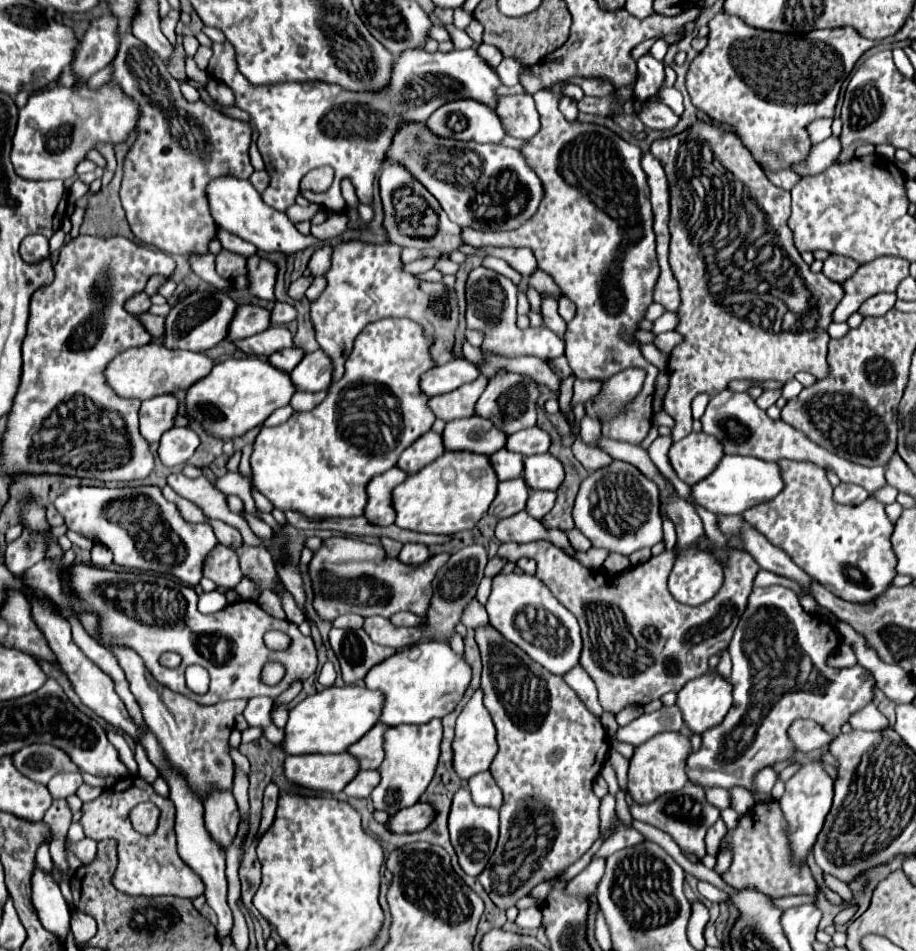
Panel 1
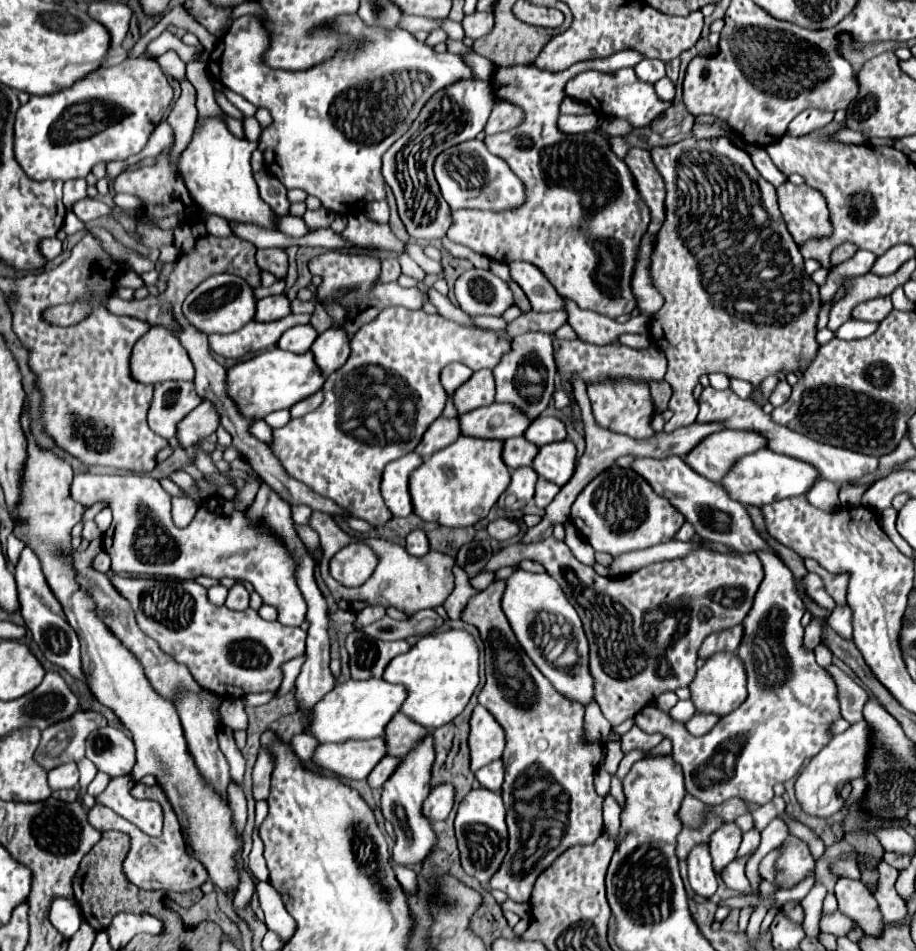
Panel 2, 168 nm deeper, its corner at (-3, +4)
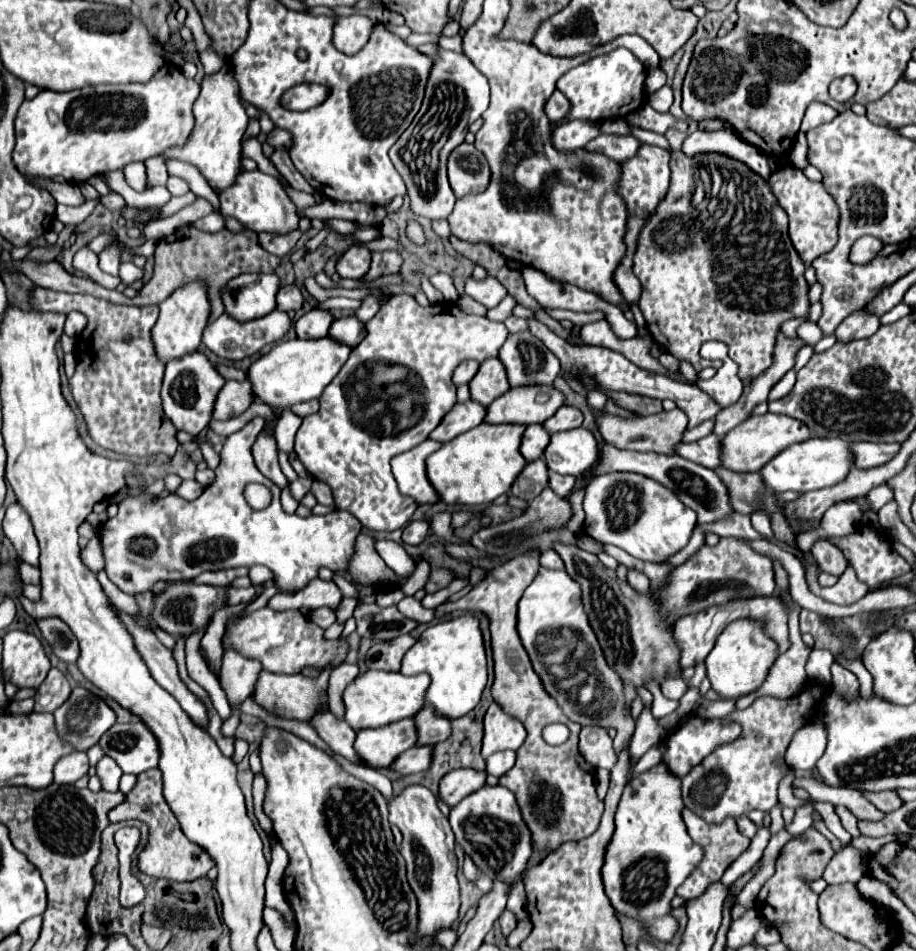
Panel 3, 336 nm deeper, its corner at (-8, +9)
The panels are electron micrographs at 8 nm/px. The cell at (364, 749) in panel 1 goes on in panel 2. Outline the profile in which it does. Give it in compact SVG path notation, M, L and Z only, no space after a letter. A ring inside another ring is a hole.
M396 713L396 717L392 717L392 721L386 725L386 731L382 735L386 741L386 755L392 757L406 755L426 733L428 733L426 727L414 723L402 713Z

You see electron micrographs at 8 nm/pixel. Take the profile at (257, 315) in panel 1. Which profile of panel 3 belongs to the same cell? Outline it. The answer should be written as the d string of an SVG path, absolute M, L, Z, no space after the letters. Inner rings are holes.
M293 284L293 286L283 286L279 290L279 308L277 310L283 310L283 312L289 312L289 310L299 310L303 306L303 294L301 290Z

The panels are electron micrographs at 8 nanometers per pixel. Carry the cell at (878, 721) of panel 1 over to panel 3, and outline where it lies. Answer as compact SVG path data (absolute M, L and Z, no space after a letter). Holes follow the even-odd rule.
M835 662L831 666L831 674L833 674L833 690L837 690L843 696L855 696L855 692L859 690L859 682L853 672L849 672L847 668L841 668Z

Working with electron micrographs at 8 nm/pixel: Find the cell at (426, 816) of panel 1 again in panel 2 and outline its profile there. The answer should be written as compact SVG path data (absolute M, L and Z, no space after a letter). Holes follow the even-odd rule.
M438 785L430 791L430 795L424 801L424 817L428 821L444 821L452 809L454 803L454 789L450 785Z

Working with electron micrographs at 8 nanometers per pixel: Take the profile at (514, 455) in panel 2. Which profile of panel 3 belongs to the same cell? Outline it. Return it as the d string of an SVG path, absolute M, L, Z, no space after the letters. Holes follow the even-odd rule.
M531 424L531 426L527 426L525 436L523 436L523 444L521 444L523 456L529 462L541 458L543 452L545 452L545 448L549 446L549 440L551 440L551 434L543 428L543 424Z

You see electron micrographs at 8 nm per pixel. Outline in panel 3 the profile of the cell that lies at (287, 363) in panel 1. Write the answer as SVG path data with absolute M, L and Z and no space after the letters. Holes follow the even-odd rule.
M315 308L307 314L303 314L297 324L295 324L295 330L297 330L297 336L299 338L323 338L329 334L329 328L333 324L333 316L329 310L321 310L321 308Z

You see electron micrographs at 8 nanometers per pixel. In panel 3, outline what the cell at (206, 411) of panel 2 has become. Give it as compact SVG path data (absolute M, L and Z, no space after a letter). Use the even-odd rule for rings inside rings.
M229 380L219 390L213 418L227 420L227 418L241 416L253 404L253 400L255 400L255 392L253 392L253 386L249 380L243 380L243 382Z

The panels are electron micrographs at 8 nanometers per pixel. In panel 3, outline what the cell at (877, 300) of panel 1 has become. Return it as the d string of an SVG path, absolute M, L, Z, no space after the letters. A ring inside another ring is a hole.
M857 310L851 316L847 316L847 320L839 324L839 328L835 328L833 336L837 342L851 342L851 340L869 338L877 328L879 328L877 316L867 316L867 312Z

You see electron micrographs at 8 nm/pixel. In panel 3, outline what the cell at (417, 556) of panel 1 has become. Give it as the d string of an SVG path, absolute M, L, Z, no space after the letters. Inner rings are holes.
M419 520L419 522L411 522L403 528L403 542L405 544L421 544L429 534L429 522L427 520Z

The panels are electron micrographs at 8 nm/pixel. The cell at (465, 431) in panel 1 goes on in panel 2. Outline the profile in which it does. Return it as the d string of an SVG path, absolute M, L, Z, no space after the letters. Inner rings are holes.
M498 403L458 415L458 423L462 435L478 439L498 439L498 441L522 435L526 431L526 425L530 425L530 421L522 417L522 413L514 413L510 405L498 405Z

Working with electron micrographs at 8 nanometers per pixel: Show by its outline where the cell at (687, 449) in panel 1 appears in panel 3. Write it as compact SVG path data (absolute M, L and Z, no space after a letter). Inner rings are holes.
M763 414L751 416L739 428L733 428L727 438L723 438L723 466L735 472L759 472L771 458L783 452L787 446L795 442L803 442L811 438L813 432L799 420L783 414Z

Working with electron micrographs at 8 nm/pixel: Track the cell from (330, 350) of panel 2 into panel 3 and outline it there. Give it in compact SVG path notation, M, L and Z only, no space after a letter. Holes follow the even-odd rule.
M355 314L347 316L347 318L339 318L333 322L329 336L347 346L357 346L365 336L365 324Z

